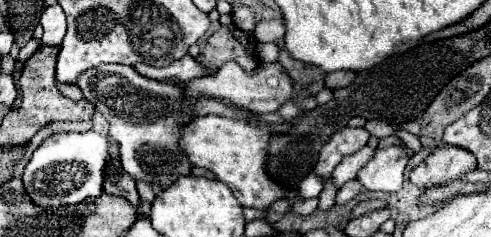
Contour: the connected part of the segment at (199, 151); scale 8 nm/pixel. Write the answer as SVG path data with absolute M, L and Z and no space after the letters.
M206 114L206 116L192 120L188 126L184 126L180 144L194 166L210 170L216 176L216 180L224 182L232 190L232 194L240 202L240 206L268 210L274 202L288 200L290 212L300 214L300 216L312 214L318 206L318 198L302 200L296 190L284 188L268 176L266 162L268 162L270 136L272 136L272 132L270 132L268 124Z

